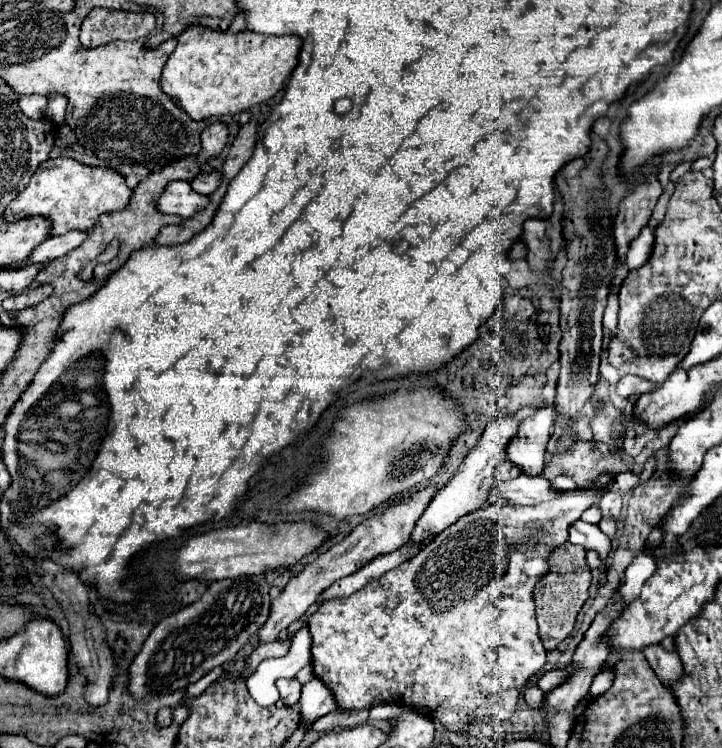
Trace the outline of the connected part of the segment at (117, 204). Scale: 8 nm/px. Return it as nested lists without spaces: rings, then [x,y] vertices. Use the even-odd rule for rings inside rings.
[[[73,158],[45,160],[33,174],[29,186],[5,208],[3,218],[5,222],[17,222],[27,216],[49,218],[51,236],[59,236],[69,230],[89,232],[103,212],[125,208],[131,192],[133,190],[125,184],[125,176],[111,168],[83,166]]]

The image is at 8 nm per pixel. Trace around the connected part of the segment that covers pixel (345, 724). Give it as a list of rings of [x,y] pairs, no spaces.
[[[337,708],[329,712],[327,716],[319,718],[313,724],[313,730],[317,732],[331,732],[331,730],[343,730],[343,728],[355,728],[363,724],[369,718],[369,710],[343,710]]]

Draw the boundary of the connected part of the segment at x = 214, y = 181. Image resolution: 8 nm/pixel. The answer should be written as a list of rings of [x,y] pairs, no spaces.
[[[201,172],[199,176],[193,178],[191,188],[199,194],[211,194],[219,184],[221,184],[221,174],[219,172]]]

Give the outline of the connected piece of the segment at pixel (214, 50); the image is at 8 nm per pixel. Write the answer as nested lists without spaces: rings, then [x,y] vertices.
[[[187,28],[177,36],[177,48],[163,66],[159,88],[191,120],[233,116],[273,98],[295,68],[301,40],[297,36],[263,36],[253,32],[211,32]]]

